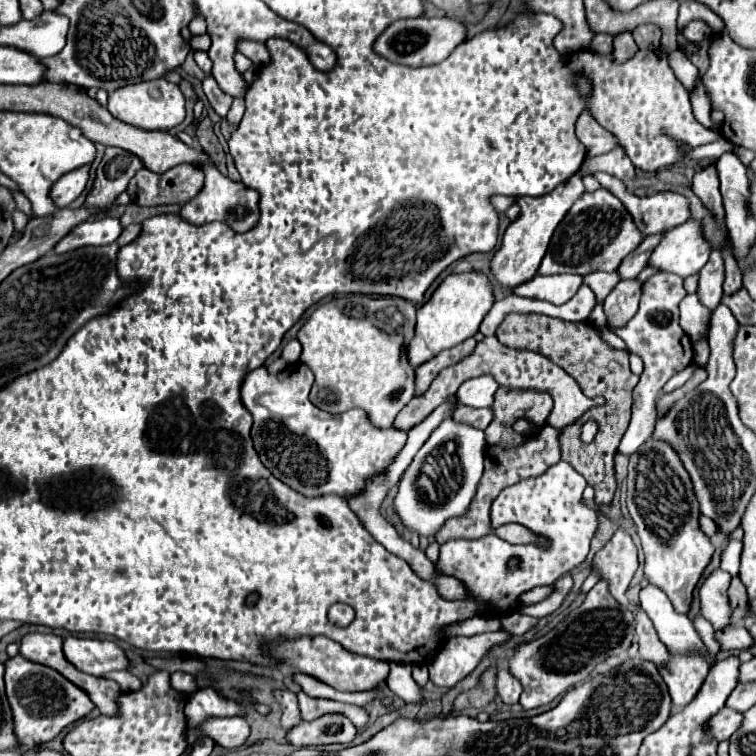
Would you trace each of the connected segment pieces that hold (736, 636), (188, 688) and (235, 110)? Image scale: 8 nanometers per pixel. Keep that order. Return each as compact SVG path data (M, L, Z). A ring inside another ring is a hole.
M731 628L725 632L717 632L717 640L721 642L721 656L725 658L725 654L729 650L747 650L749 646L753 646L753 638L745 628Z
M180 671L171 674L171 685L177 691L189 694L197 690L197 683L195 676Z
M233 98L233 104L231 104L229 112L227 112L227 120L229 120L229 124L237 124L237 122L241 122L243 112L245 112L243 98Z

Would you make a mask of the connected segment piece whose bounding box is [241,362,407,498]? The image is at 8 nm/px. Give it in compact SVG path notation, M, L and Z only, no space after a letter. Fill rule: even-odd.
M301 362L291 364L273 376L265 366L251 370L241 386L241 400L253 416L251 438L255 450L275 478L303 496L353 496L363 490L365 478L383 472L393 456L405 446L407 432L397 428L377 428L365 410L343 414L321 412L309 400L313 374Z

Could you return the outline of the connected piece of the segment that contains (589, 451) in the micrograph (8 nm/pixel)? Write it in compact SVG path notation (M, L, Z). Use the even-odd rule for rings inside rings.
M507 314L505 320L497 328L497 338L501 344L509 348L527 348L533 352L539 352L559 364L563 370L567 370L569 376L577 380L583 394L587 398L605 396L605 406L593 406L581 420L561 430L561 454L563 460L569 462L595 490L595 502L597 504L609 504L613 500L617 482L615 482L615 452L617 446L629 426L631 420L631 392L639 382L639 376L635 376L629 370L629 354L623 350L611 348L601 336L597 334L597 328L591 322L563 322L559 318L543 316L543 314ZM593 418L599 424L599 432L591 444L583 444L579 440L581 426Z

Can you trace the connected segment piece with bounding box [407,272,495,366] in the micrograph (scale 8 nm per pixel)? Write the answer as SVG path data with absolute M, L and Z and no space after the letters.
M463 272L463 274L449 274L441 286L433 292L431 300L425 302L417 310L417 328L415 338L407 348L407 356L413 366L421 366L423 362L437 356L441 350L453 348L463 340L475 336L479 332L481 320L491 310L493 298L493 284L489 276L483 272Z

